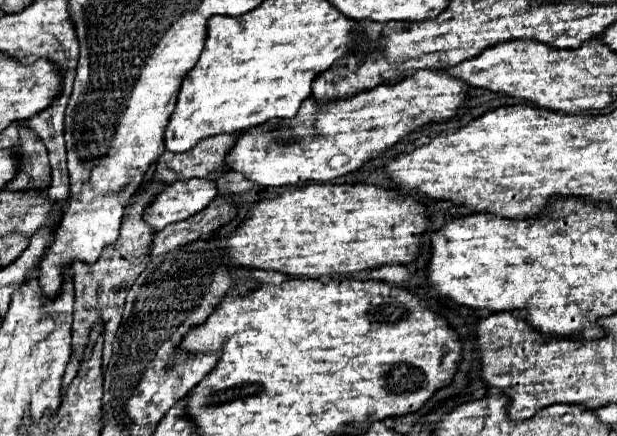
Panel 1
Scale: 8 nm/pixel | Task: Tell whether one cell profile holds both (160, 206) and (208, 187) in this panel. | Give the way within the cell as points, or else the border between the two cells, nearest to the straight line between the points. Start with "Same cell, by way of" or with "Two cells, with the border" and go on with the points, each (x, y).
Same cell, by way of (190, 204)

